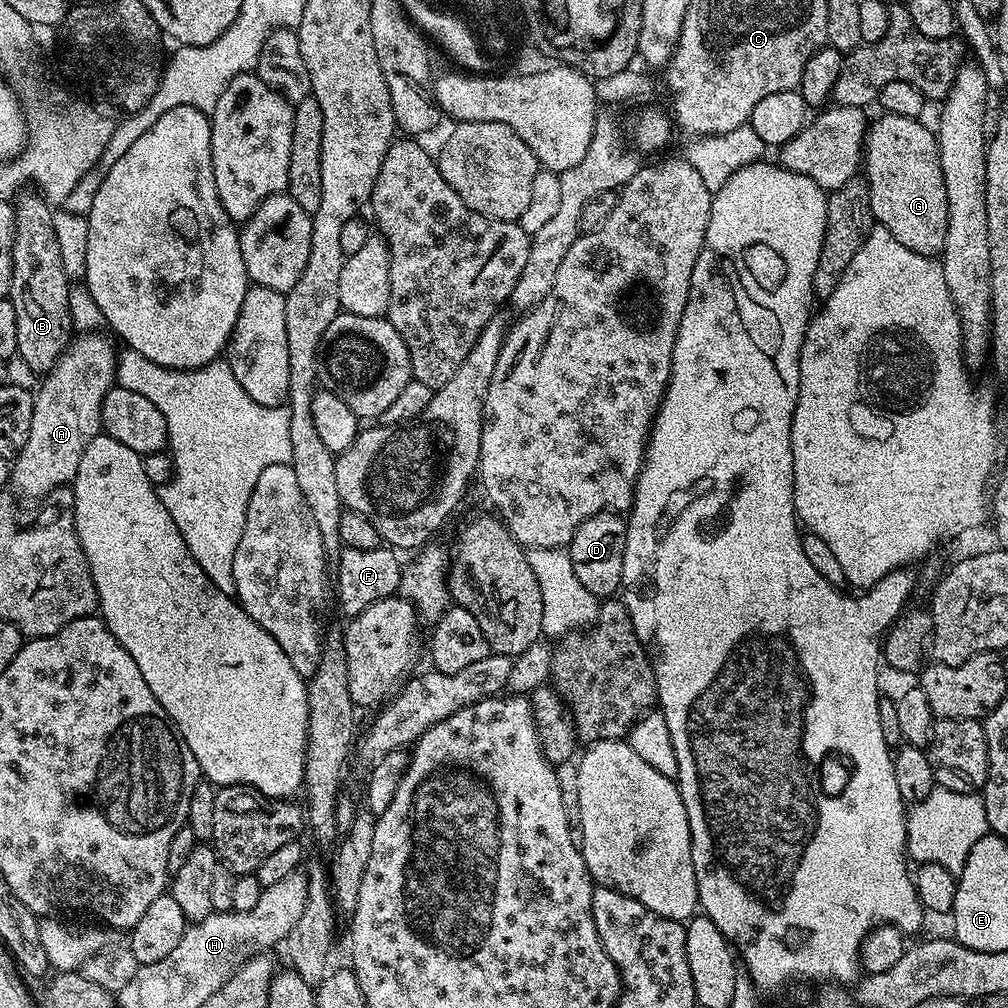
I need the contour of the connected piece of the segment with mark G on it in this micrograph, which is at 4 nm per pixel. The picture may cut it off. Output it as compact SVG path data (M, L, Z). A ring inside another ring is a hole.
M880 114L868 125L868 133L864 136L864 155L862 157L862 176L868 181L870 194L870 210L873 221L886 230L906 250L914 250L914 254L939 257L944 251L946 242L946 222L948 221L948 203L946 202L946 182L942 178L940 165L940 148L936 145L935 131L915 116L899 116L898 114Z

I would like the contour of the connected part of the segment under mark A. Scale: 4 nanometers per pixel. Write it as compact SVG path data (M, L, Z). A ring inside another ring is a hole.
M99 331L85 332L77 335L68 348L58 358L52 371L43 377L40 389L34 392L34 418L30 418L30 434L26 437L26 446L17 454L10 468L10 484L24 496L43 498L56 488L71 485L76 477L78 462L94 437L101 435L102 398L116 384L115 348Z

